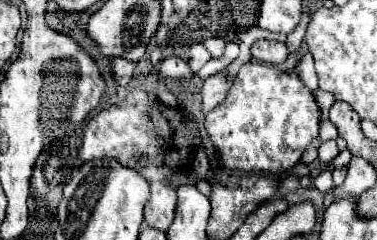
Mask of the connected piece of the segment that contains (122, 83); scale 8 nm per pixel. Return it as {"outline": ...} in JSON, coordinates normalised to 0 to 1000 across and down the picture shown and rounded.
{"outline":[[[321,238],[294,246],[294,304],[316,363],[337,363],[342,329],[353,321],[353,288],[358,288],[358,263],[347,263],[337,246],[321,246]]]}

